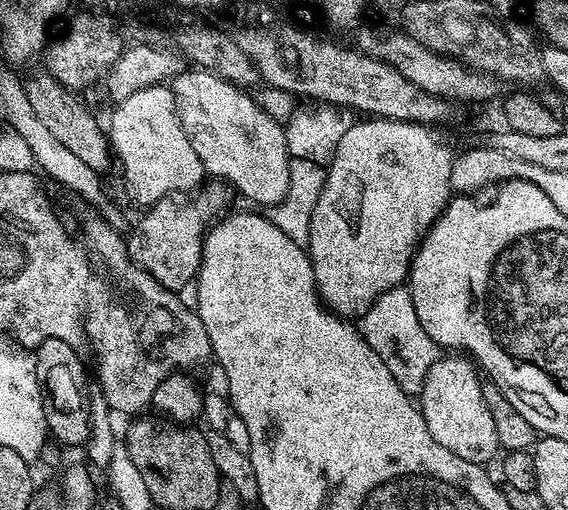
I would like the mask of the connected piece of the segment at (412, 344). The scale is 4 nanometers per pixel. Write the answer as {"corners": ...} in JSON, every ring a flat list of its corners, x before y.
{"corners":[[408,287,387,290,359,317,361,337,383,358,383,366,391,370,391,374,399,382,399,386,408,396,420,397,425,385,425,375,441,359,443,352,433,339,423,330,419,322,419,314,415,314,415,302,411,302]]}

